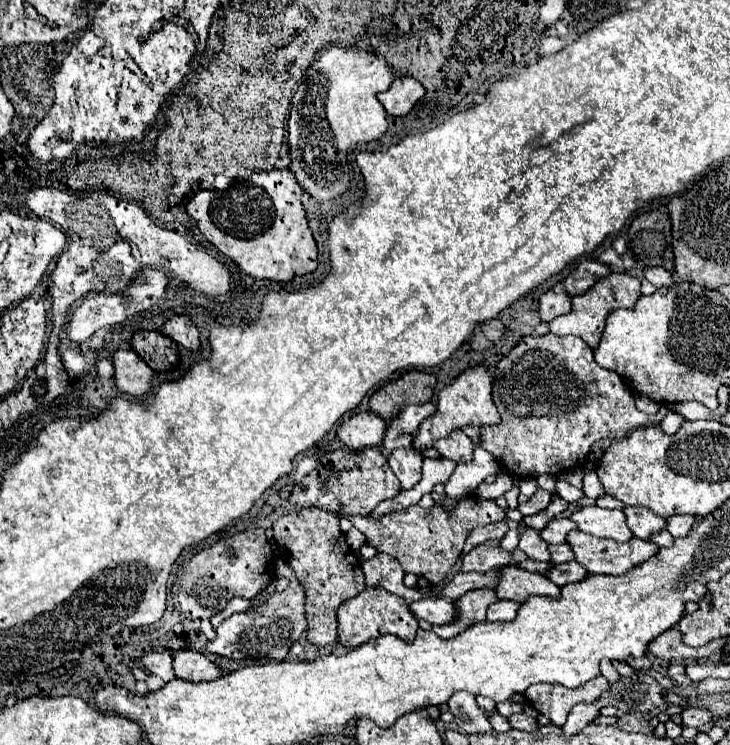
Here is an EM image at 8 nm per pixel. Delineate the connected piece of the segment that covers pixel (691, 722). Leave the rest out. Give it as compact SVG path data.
M688 706L682 710L682 720L686 726L704 726L712 720L712 712L708 708L700 708L700 706Z

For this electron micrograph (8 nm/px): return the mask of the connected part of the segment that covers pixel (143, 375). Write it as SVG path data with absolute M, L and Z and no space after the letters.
M118 350L112 356L114 364L114 380L120 392L144 400L154 388L154 370L134 352L134 350Z

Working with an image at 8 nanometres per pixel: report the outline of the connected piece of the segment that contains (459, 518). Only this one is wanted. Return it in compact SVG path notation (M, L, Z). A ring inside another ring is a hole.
M470 496L460 500L452 510L446 510L436 502L430 510L424 510L416 504L406 510L386 514L380 520L370 520L366 516L348 516L348 520L366 536L366 542L370 546L374 546L378 552L394 556L404 572L424 576L430 584L438 586L440 582L444 582L450 568L458 560L468 534L474 528L498 522L504 516L506 510L502 510L496 502L484 500L480 496Z

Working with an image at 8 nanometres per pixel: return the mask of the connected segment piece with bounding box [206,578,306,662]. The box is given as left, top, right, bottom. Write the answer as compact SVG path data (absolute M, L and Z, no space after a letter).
M292 578L290 586L284 592L272 592L258 606L236 612L228 620L224 620L216 628L216 638L208 642L208 650L232 660L284 660L290 646L302 636L306 630L304 620L304 588L300 588L298 580Z

